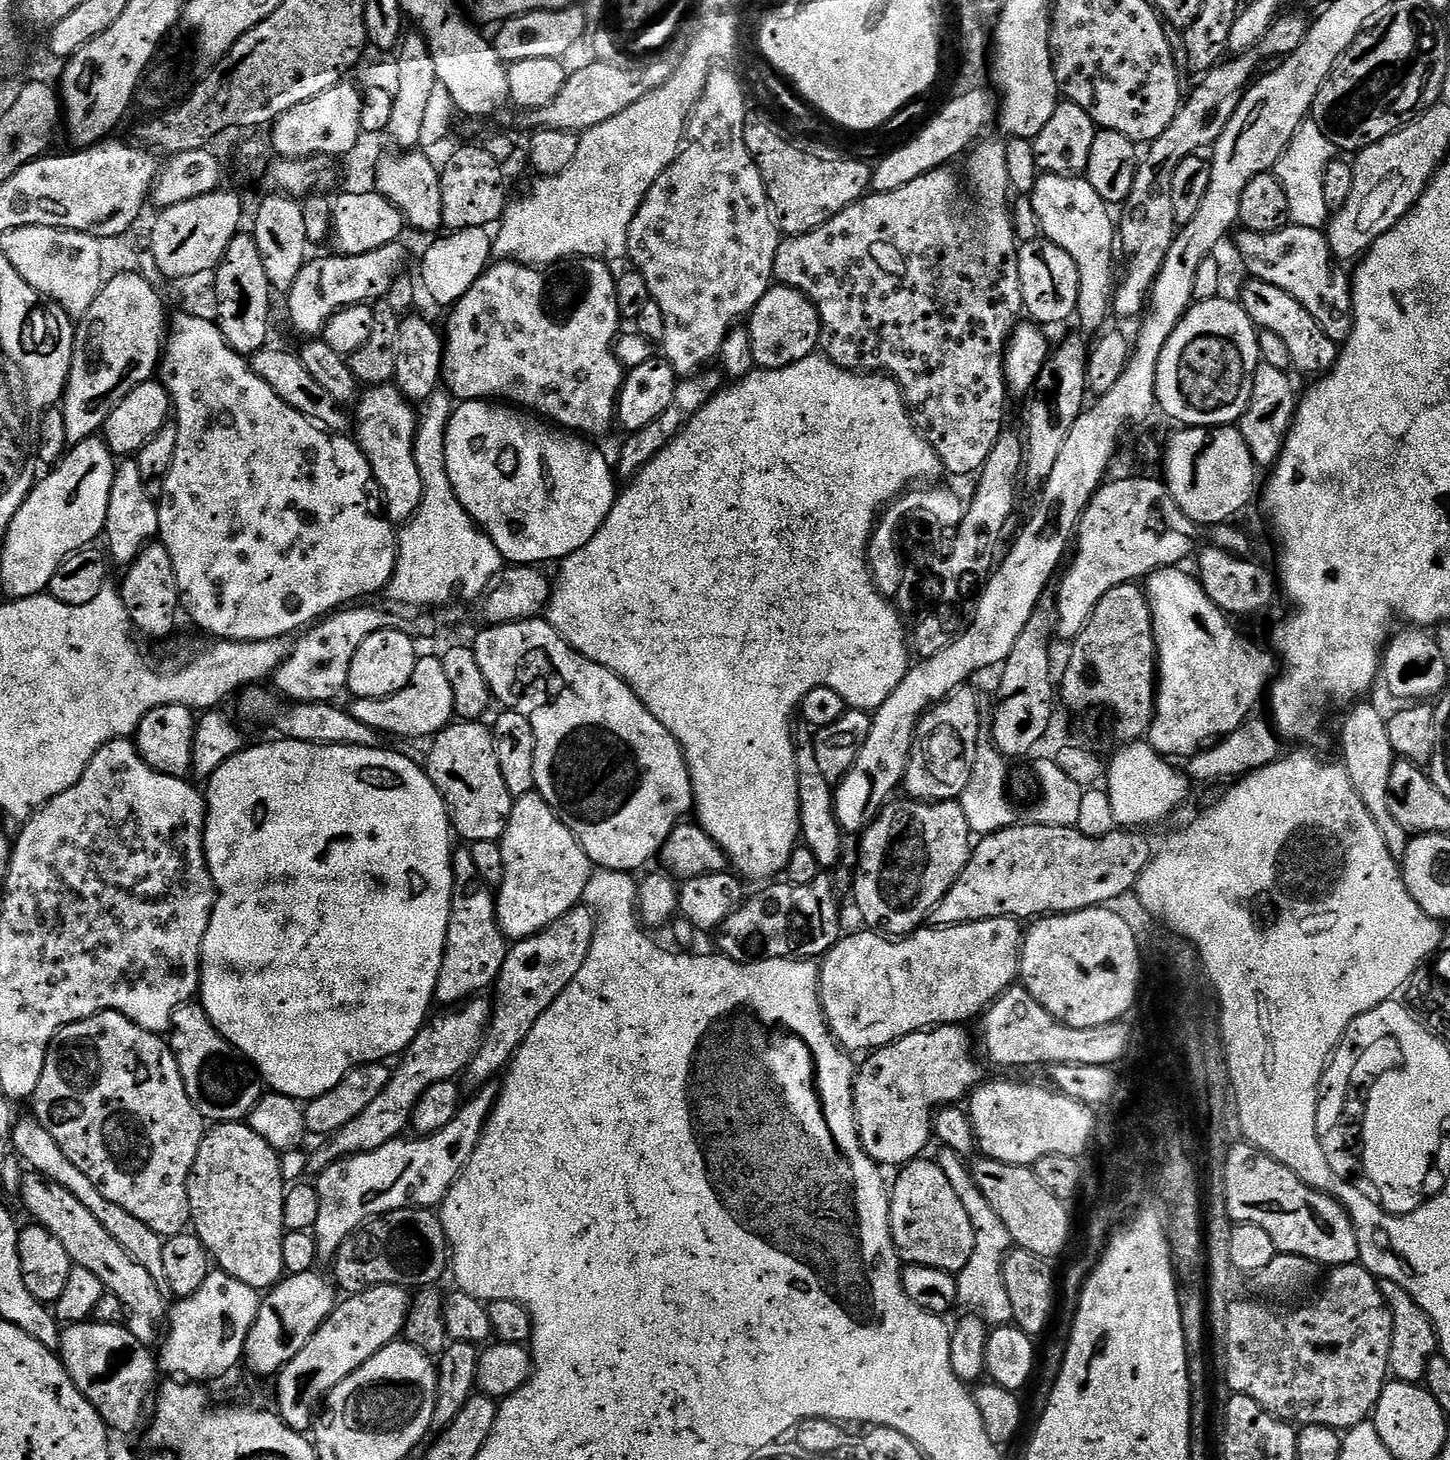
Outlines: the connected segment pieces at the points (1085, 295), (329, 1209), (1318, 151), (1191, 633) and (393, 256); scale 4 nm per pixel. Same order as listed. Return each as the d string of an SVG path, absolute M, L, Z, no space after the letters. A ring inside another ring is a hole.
M1043 173L1032 190L1032 210L1040 220L1041 232L1045 239L1062 247L1078 266L1079 274L1079 298L1076 307L1076 320L1080 322L1081 333L1086 336L1097 335L1100 329L1110 318L1112 293L1115 289L1114 254L1116 255L1116 243L1118 232L1116 222L1111 209L1105 201L1094 191L1087 177L1060 176L1052 173Z
M489 1082L477 1096L463 1101L456 1117L442 1130L429 1136L417 1135L416 1140L397 1138L378 1150L358 1152L334 1162L315 1177L318 1190L318 1222L314 1229L317 1261L335 1261L336 1252L351 1232L399 1208L432 1208L443 1201L452 1183L464 1172L466 1162L474 1154L484 1133L488 1115L496 1104L498 1088Z
M1312 119L1305 120L1274 169L1278 182L1282 182L1282 190L1286 190L1288 219L1292 224L1318 229L1327 225L1330 210L1326 206L1326 194L1322 190L1322 174L1326 174L1326 166L1330 166L1330 162L1337 159L1337 156L1338 150L1332 145L1330 138L1326 138L1326 134L1318 130Z
M1180 566L1160 568L1146 577L1157 654L1156 710L1152 713L1146 743L1165 758L1191 758L1238 731L1253 715L1252 707L1259 702L1263 692L1265 695L1278 668L1277 663L1275 666L1272 662L1271 651L1263 652L1252 644L1244 645L1228 613L1214 606L1199 579L1184 570Z
M403 243L387 244L378 250L370 250L370 254L354 254L353 256L320 256L317 260L309 259L301 267L301 273L294 280L291 289L286 293L288 299L288 320L292 323L292 328L300 338L316 338L323 333L324 324L338 310L346 306L355 304L366 304L383 300L387 297L390 286L394 283L397 276L405 271L404 268L404 248Z

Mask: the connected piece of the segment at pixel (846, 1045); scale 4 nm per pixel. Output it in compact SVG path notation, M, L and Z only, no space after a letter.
M1011 916L1002 918L990 918L989 920L979 920L969 924L955 924L949 928L938 928L935 926L921 926L915 932L903 938L889 938L881 933L871 930L856 932L853 936L848 934L841 935L836 941L835 946L824 953L819 961L820 969L820 1003L824 1006L824 1019L828 1021L828 1029L832 1032L832 1037L836 1039L837 1044L849 1053L864 1052L871 1053L878 1048L885 1048L887 1044L892 1044L895 1040L900 1040L906 1034L923 1032L937 1028L940 1024L958 1024L963 1025L964 1020L972 1020L988 1011L988 1008L1007 988L1013 987L1017 983L1020 975L1020 945L1022 943L1021 921Z

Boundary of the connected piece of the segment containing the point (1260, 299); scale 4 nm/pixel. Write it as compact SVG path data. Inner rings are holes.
M1245 279L1245 284L1240 288L1238 303L1246 310L1246 314L1251 318L1257 329L1273 332L1278 339L1284 343L1286 351L1292 355L1292 364L1300 372L1305 372L1311 378L1319 378L1325 372L1330 371L1336 364L1338 355L1338 345L1327 336L1314 322L1310 310L1302 306L1286 290L1278 290L1278 286L1270 286L1270 282L1261 280Z

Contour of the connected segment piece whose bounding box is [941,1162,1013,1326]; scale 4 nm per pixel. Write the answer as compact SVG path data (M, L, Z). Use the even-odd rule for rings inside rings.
M962 1162L956 1163L960 1164L943 1163L941 1168L948 1177L950 1186L961 1199L966 1214L970 1215L975 1234L975 1246L970 1262L956 1276L957 1303L961 1307L963 1305L968 1307L965 1309L979 1313L989 1325L1006 1326L1013 1321L1013 1311L1010 1308L1010 1298L1006 1293L1003 1262L1013 1247L1012 1235L974 1182L969 1167Z

